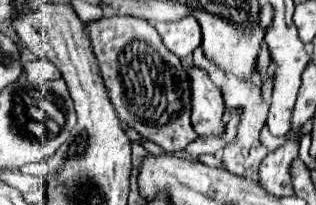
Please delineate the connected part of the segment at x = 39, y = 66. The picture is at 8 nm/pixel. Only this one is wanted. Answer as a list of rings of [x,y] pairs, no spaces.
[[[34,59],[34,61],[24,63],[24,71],[26,71],[28,81],[34,87],[40,87],[42,81],[46,81],[46,79],[58,79],[60,77],[60,71],[56,69],[56,65],[52,65],[50,61],[44,61],[44,59]]]

